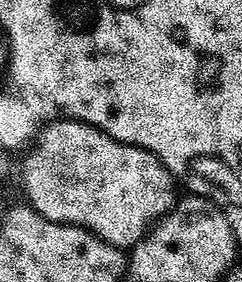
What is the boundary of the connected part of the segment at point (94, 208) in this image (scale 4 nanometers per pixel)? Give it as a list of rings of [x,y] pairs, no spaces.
[[[61,119],[48,122],[43,129],[37,132],[34,144],[23,156],[24,155],[24,193],[28,196],[25,198],[27,204],[38,211],[38,215],[42,215],[46,219],[57,221],[58,223],[77,225],[83,229],[89,229],[91,233],[98,235],[106,243],[110,243],[115,249],[121,251],[131,250],[133,245],[137,245],[137,243],[144,238],[144,234],[148,232],[149,228],[155,225],[164,214],[170,212],[172,206],[175,205],[178,200],[178,192],[176,193],[176,189],[178,190],[178,182],[176,178],[172,176],[171,171],[168,170],[153,153],[137,145],[122,143],[118,139],[106,135],[106,131],[102,131],[93,125],[87,125],[84,121]]]

